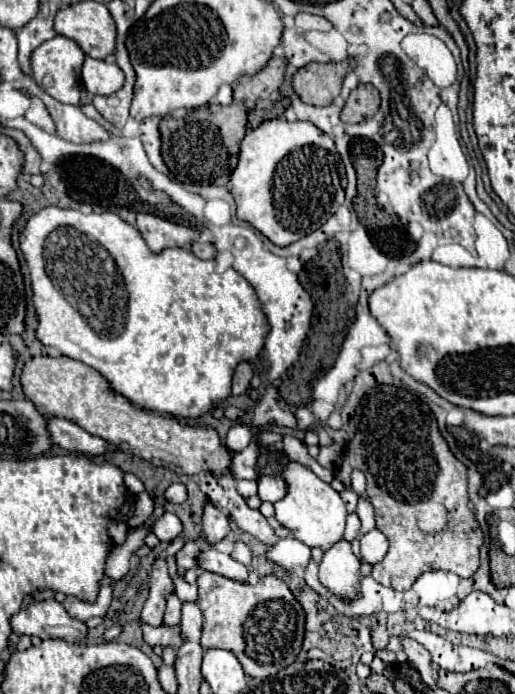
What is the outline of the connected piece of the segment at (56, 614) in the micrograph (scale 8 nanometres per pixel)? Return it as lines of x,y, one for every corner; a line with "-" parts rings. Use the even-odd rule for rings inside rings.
54,598
42,602
30,602
28,606
20,608
18,614
10,618
12,632
22,636
38,636
46,638
62,638
66,642
80,642
86,636
84,622
70,618
60,602

